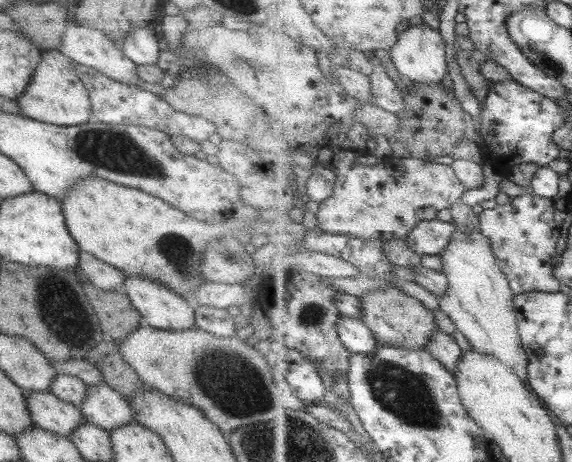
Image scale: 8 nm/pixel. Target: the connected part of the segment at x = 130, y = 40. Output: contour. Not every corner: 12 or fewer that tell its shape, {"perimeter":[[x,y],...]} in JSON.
{"perimeter":[[149,27],[132,29],[120,44],[136,65],[157,63],[159,36]]}

